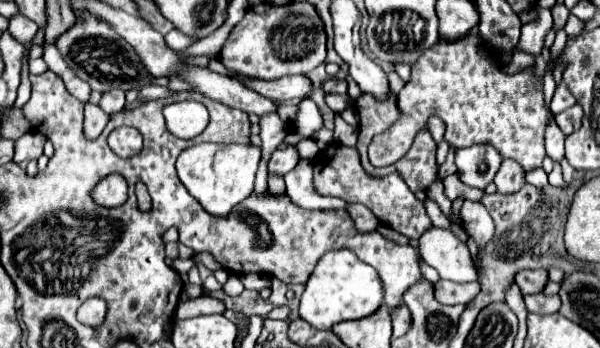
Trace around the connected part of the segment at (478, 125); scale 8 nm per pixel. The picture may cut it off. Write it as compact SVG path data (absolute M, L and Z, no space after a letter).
M466 33L462 39L456 39L456 41L440 39L416 63L412 63L410 81L398 93L400 121L394 121L388 127L388 131L384 131L382 135L376 135L372 139L372 143L368 147L370 163L376 167L396 163L400 157L404 157L404 153L408 153L416 133L420 133L422 129L428 129L428 119L440 117L446 125L444 139L454 149L486 143L486 145L492 145L502 155L502 159L518 161L518 165L522 165L524 173L528 173L536 167L542 167L542 161L546 157L544 155L546 153L544 151L544 131L546 131L546 125L548 125L552 113L544 103L542 83L534 77L534 65L522 69L516 75L508 75L508 73L504 73L498 57L494 57L496 53L490 53L490 51L492 49L488 49L484 45L484 39L478 33L476 35Z

